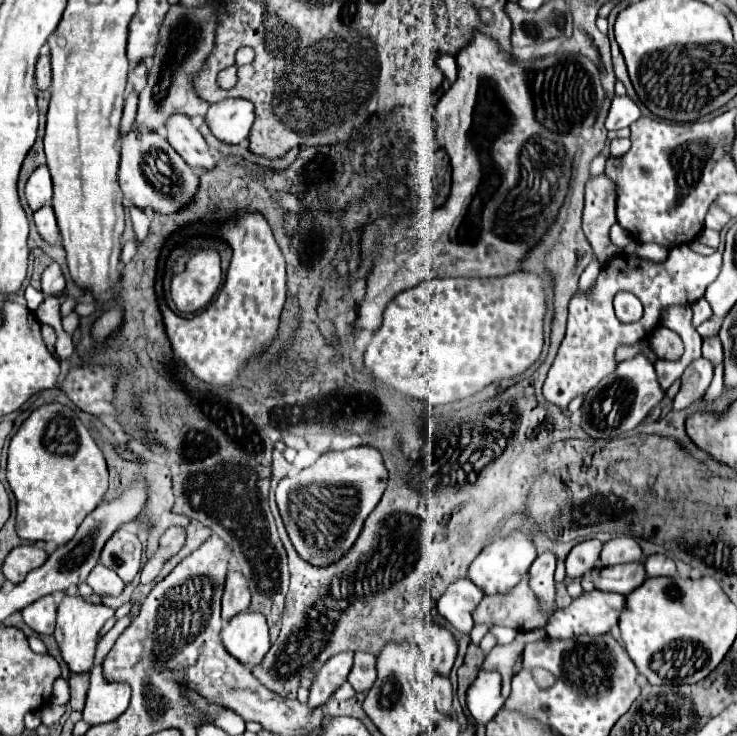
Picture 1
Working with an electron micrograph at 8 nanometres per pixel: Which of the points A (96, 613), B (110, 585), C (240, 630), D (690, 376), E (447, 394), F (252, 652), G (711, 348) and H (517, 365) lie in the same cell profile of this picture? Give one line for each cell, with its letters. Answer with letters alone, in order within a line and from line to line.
A
B
C F
D
E H
G

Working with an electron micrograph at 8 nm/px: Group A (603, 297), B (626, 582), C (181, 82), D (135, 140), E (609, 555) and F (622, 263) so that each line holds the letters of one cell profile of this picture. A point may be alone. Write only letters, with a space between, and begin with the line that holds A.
A F
B
C
D
E

